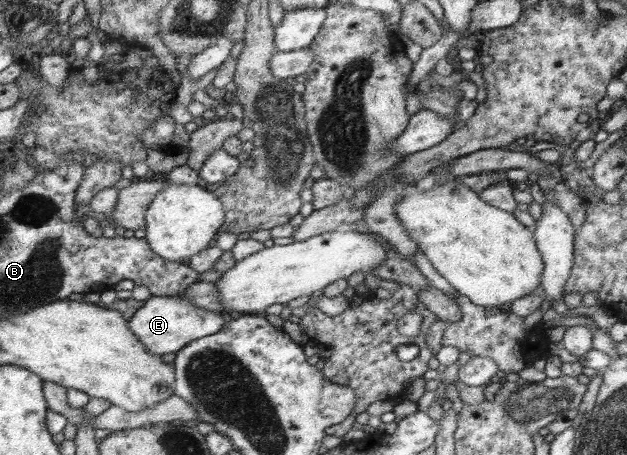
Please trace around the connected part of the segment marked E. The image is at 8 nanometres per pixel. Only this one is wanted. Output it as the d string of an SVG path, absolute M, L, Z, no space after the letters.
M152 296L129 318L129 325L133 333L137 334L137 337L149 347L150 353L161 356L178 353L192 341L214 335L226 325L228 318L223 313L196 307L188 299L180 299L178 296Z

